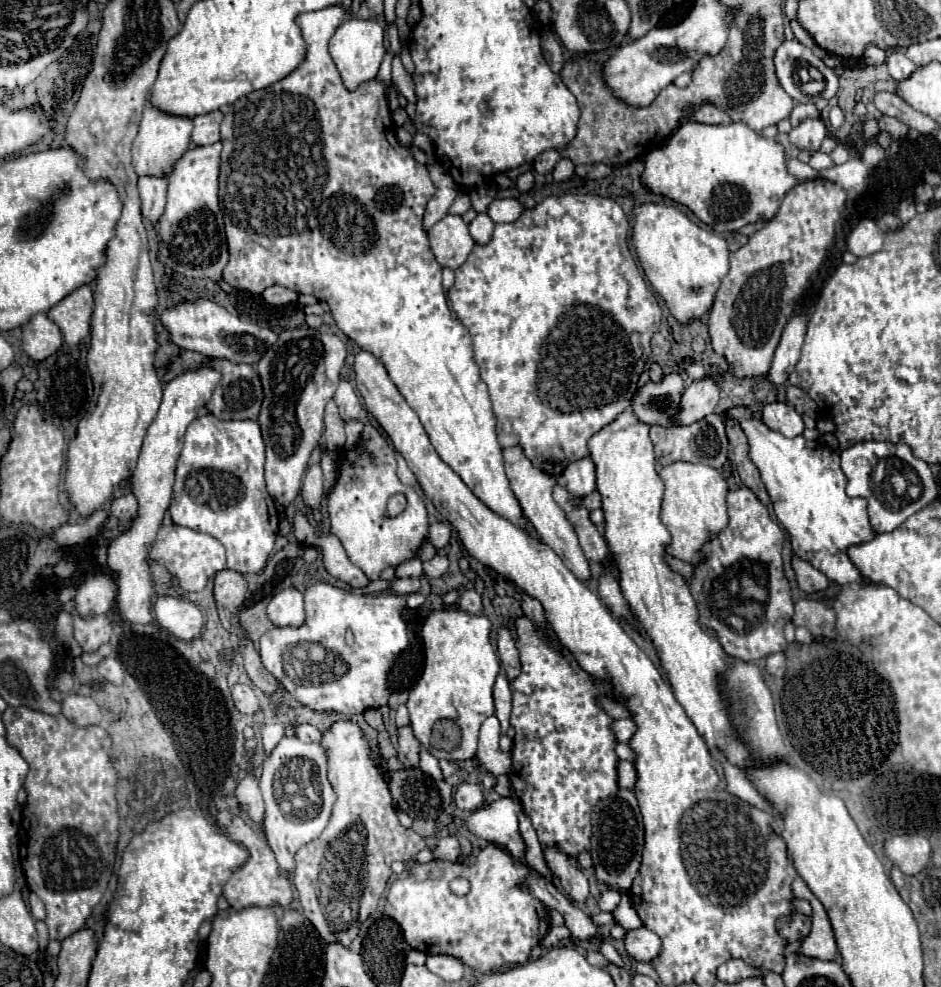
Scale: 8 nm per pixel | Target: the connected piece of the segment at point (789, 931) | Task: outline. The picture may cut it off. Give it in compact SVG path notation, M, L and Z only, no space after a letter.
M791 911L789 915L781 917L777 921L777 933L787 941L787 943L795 943L801 941L803 937L807 937L811 931L811 917L799 913L799 911Z

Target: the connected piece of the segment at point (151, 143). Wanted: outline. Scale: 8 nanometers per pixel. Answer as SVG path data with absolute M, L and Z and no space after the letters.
M145 103L143 119L139 123L139 133L133 141L133 167L137 175L163 175L169 173L175 161L187 151L193 131L191 117L177 117L161 111L159 107Z

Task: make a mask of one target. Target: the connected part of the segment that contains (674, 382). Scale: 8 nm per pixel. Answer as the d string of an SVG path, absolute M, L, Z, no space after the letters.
M665 375L661 383L649 381L641 387L633 401L633 413L639 421L651 425L659 423L663 427L671 427L671 417L679 407L679 397L683 393L681 375Z

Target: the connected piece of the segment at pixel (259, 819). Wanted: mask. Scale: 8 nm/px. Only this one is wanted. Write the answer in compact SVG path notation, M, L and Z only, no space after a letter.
M247 775L239 787L237 787L237 801L243 809L243 813L255 823L255 825L263 825L265 819L265 807L263 807L263 799L261 799L261 791L259 791L259 781L253 775Z

